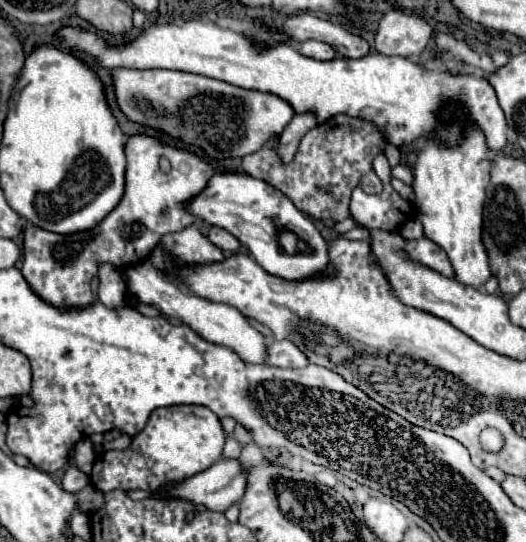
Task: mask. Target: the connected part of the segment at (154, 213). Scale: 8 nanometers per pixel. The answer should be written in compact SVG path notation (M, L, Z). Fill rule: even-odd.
M135 135L127 141L125 147L125 155L127 155L127 185L125 185L125 195L121 199L121 203L91 231L85 233L75 233L75 235L57 235L57 233L49 233L43 229L37 229L29 223L25 223L25 243L23 243L23 277L29 283L29 287L33 289L35 295L39 295L45 303L57 307L57 309L85 309L89 305L95 303L95 297L91 293L91 279L97 275L99 265L103 263L111 263L117 269L121 267L129 267L129 265L137 265L139 261L145 261L149 257L149 253L155 249L155 245L159 243L159 239L165 233L171 231L181 231L185 227L189 227L195 217L191 213L187 213L185 205L187 201L197 195L201 189L205 189L209 177L215 173L213 165L205 159L199 159L197 155L185 151L185 149L173 149L169 145L159 143L153 137L147 135ZM167 157L171 161L171 171L163 173L159 169L159 159Z

